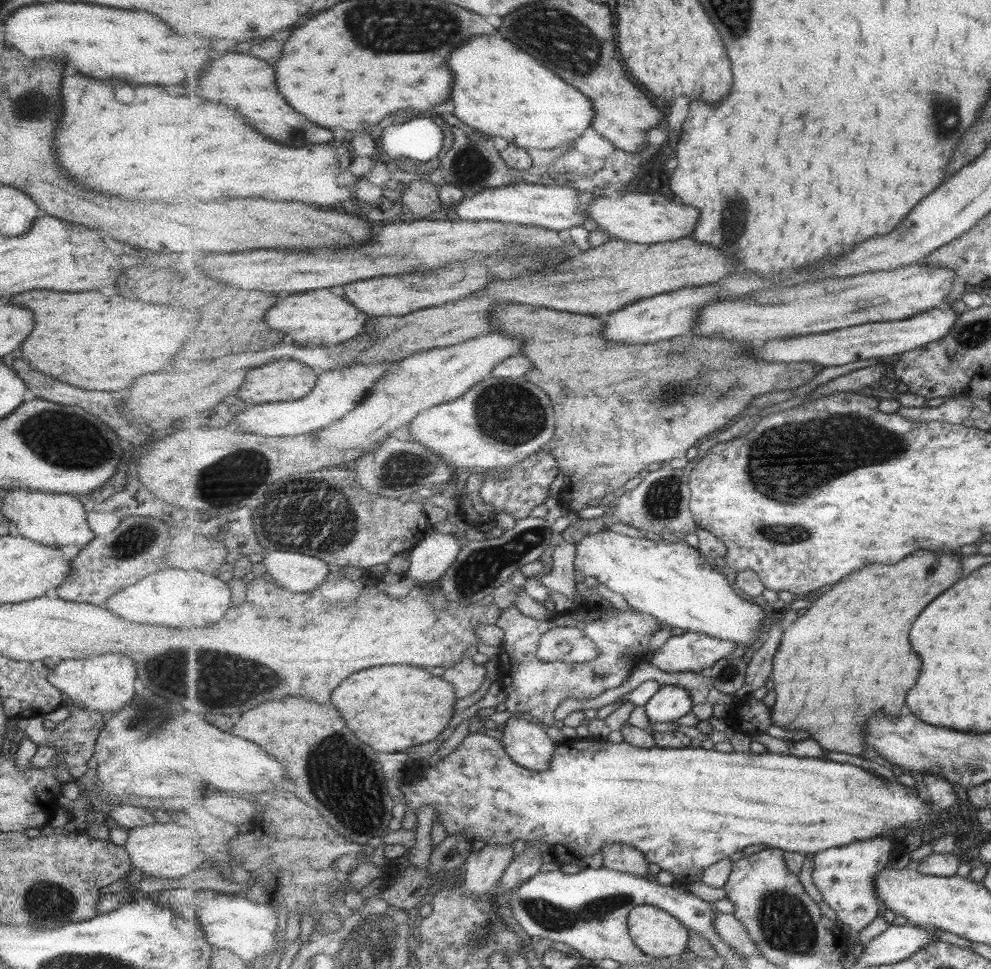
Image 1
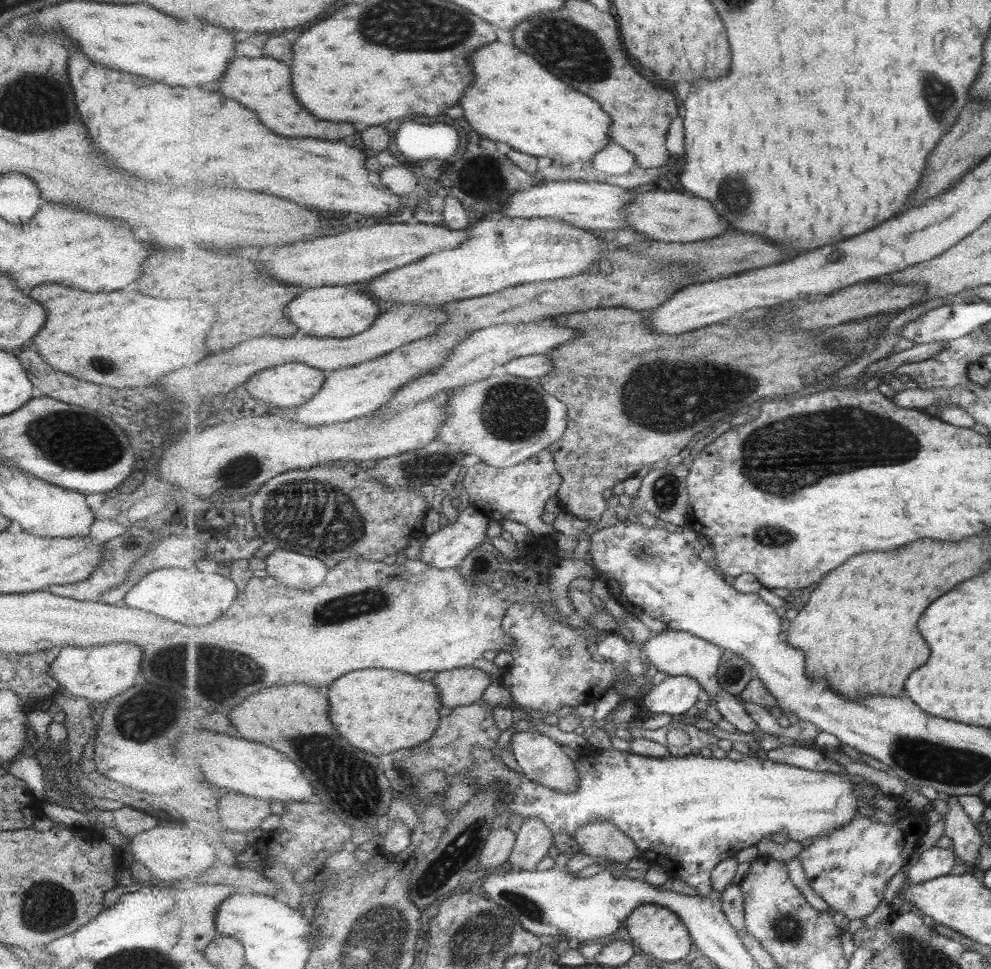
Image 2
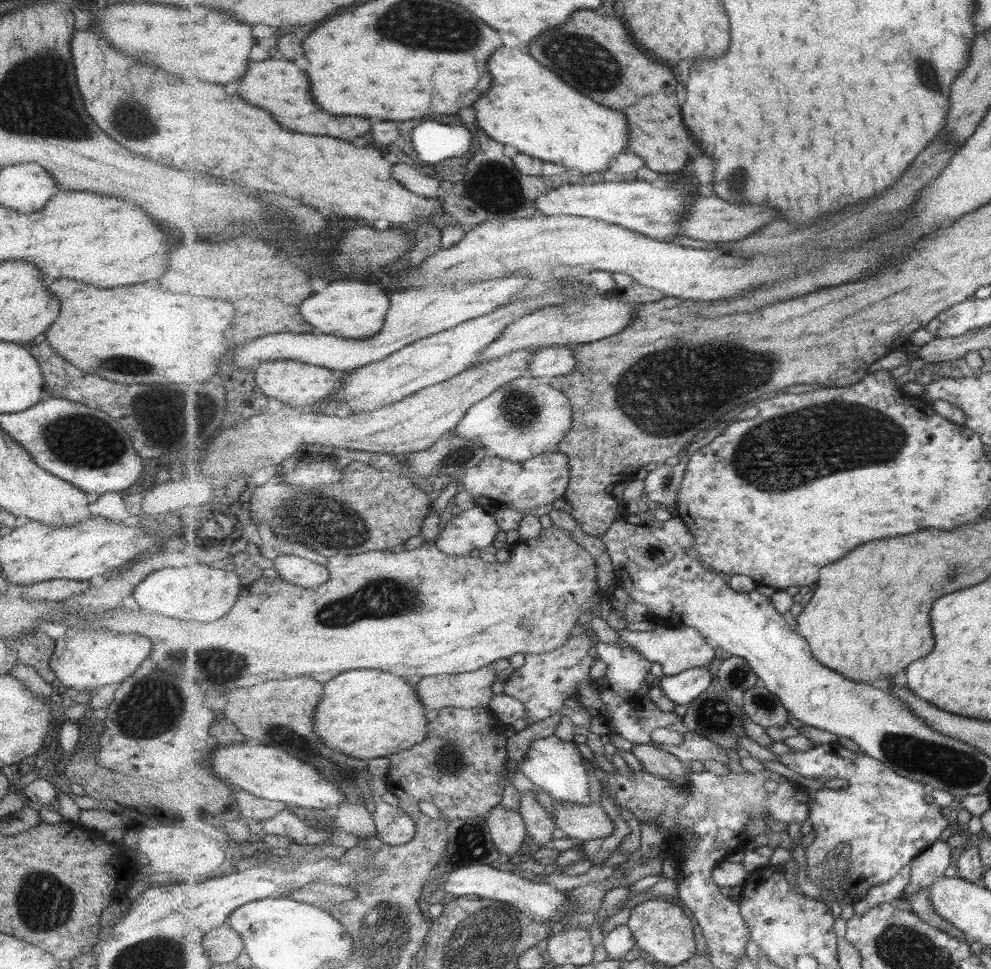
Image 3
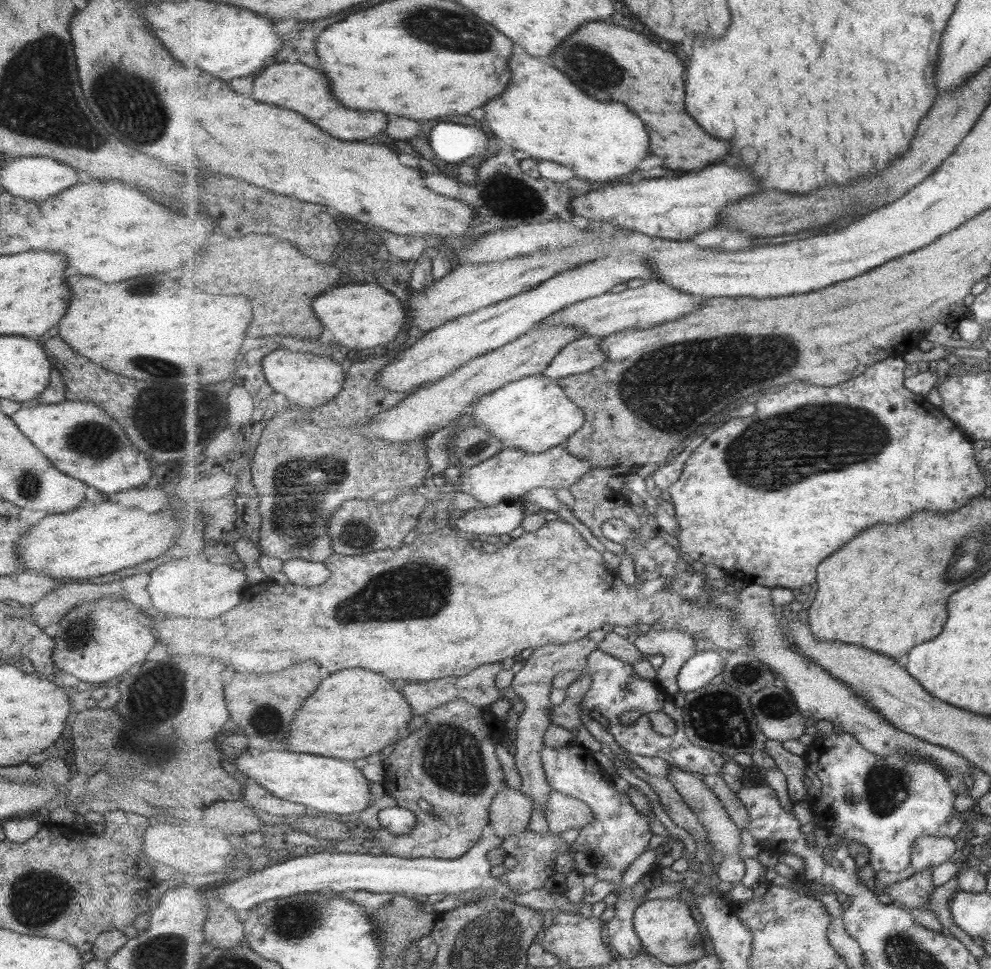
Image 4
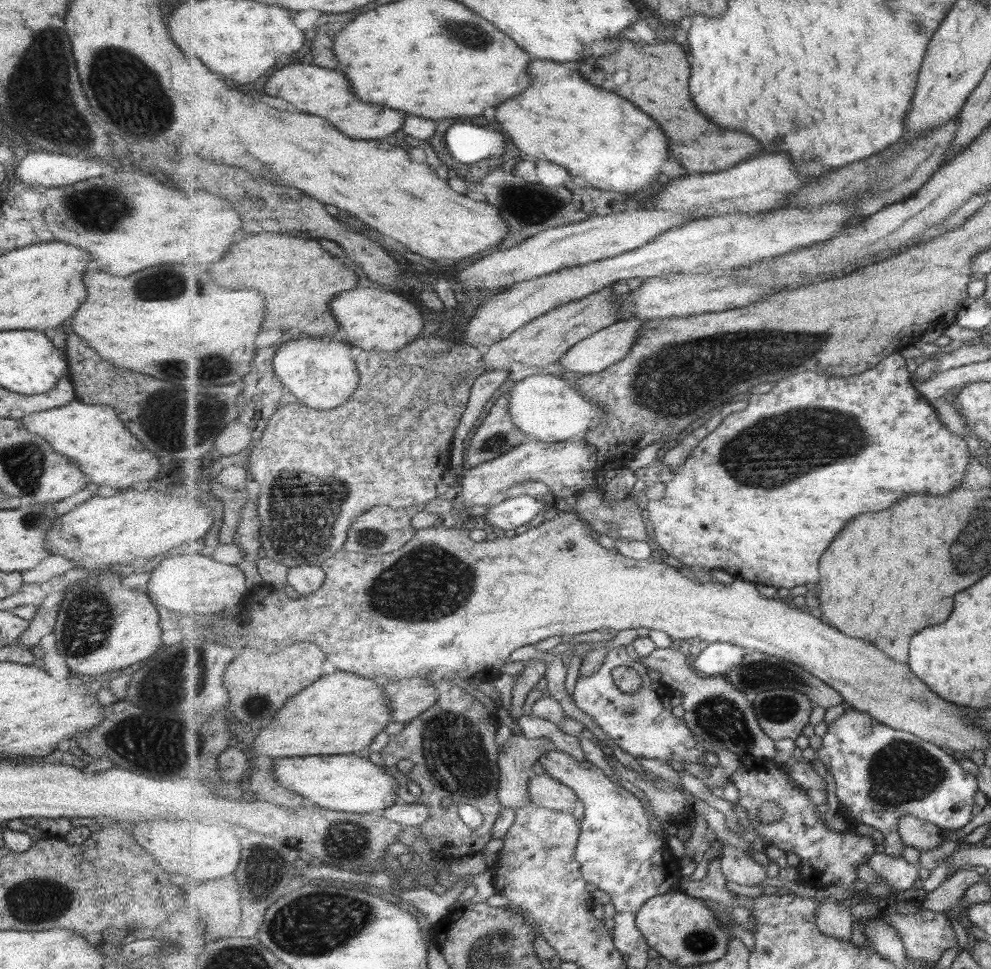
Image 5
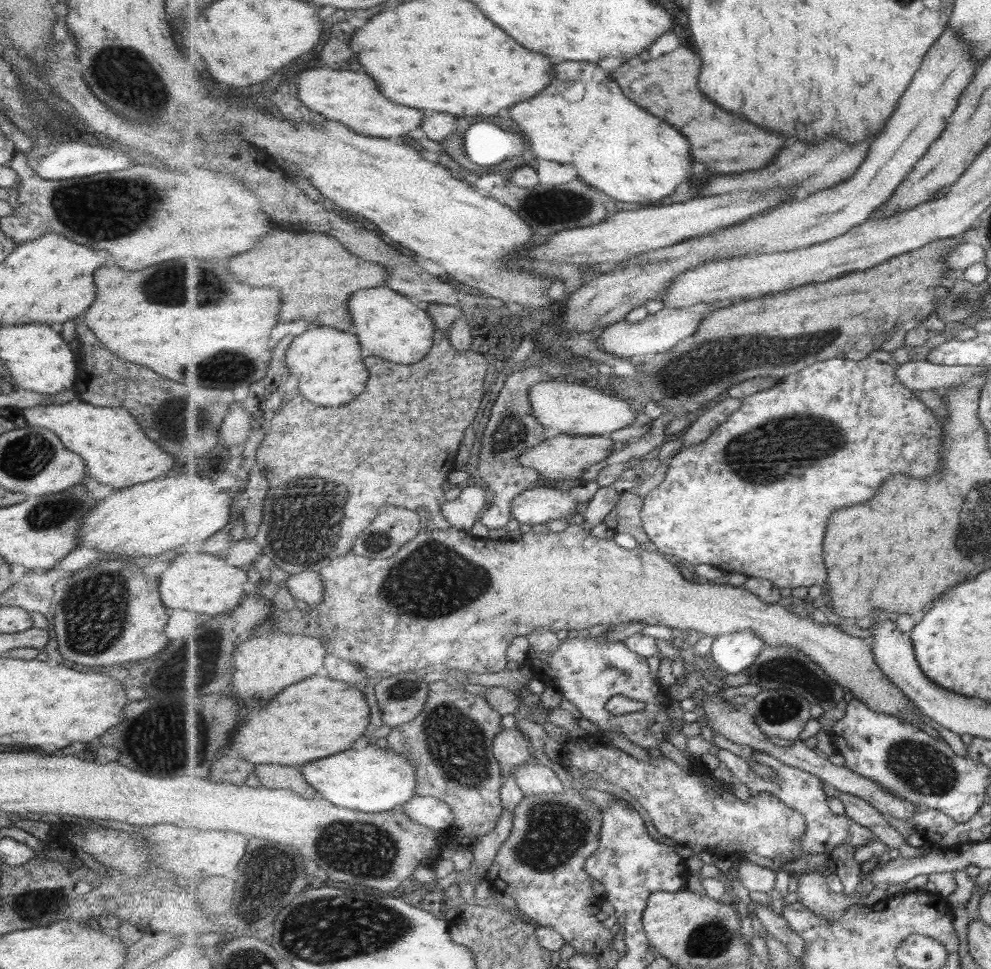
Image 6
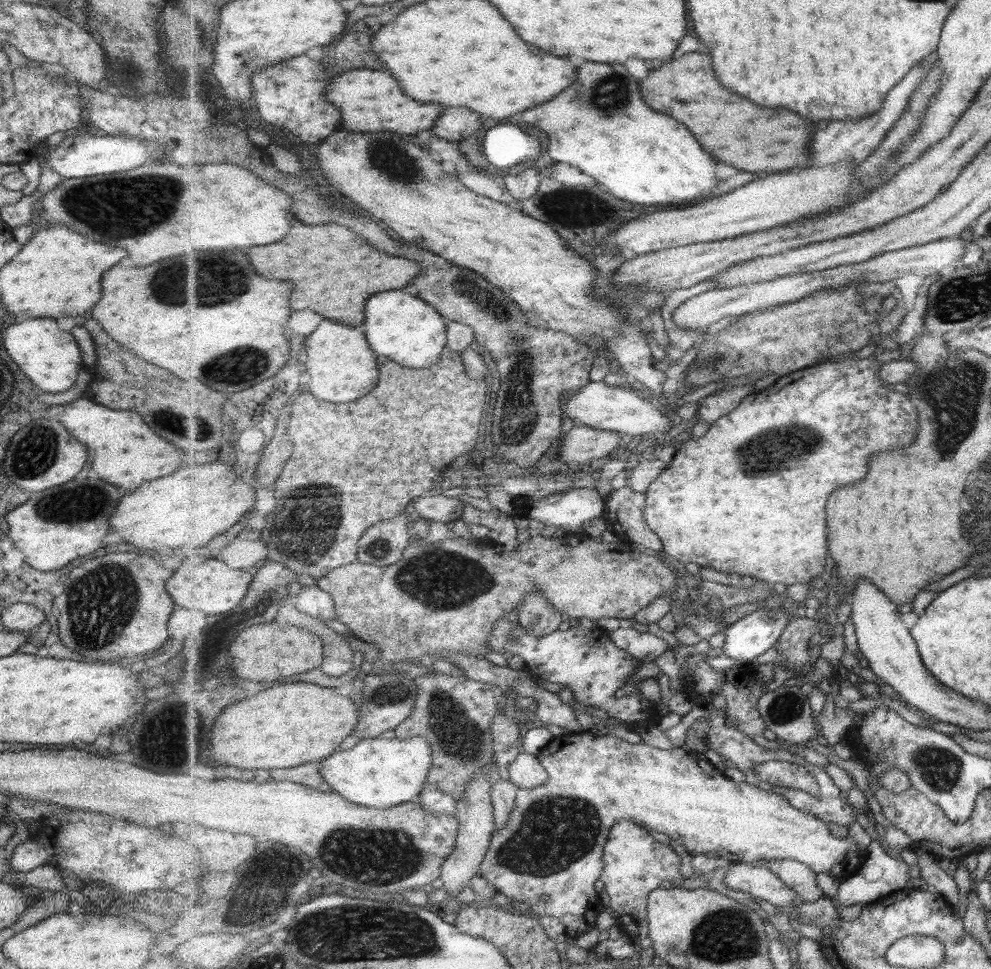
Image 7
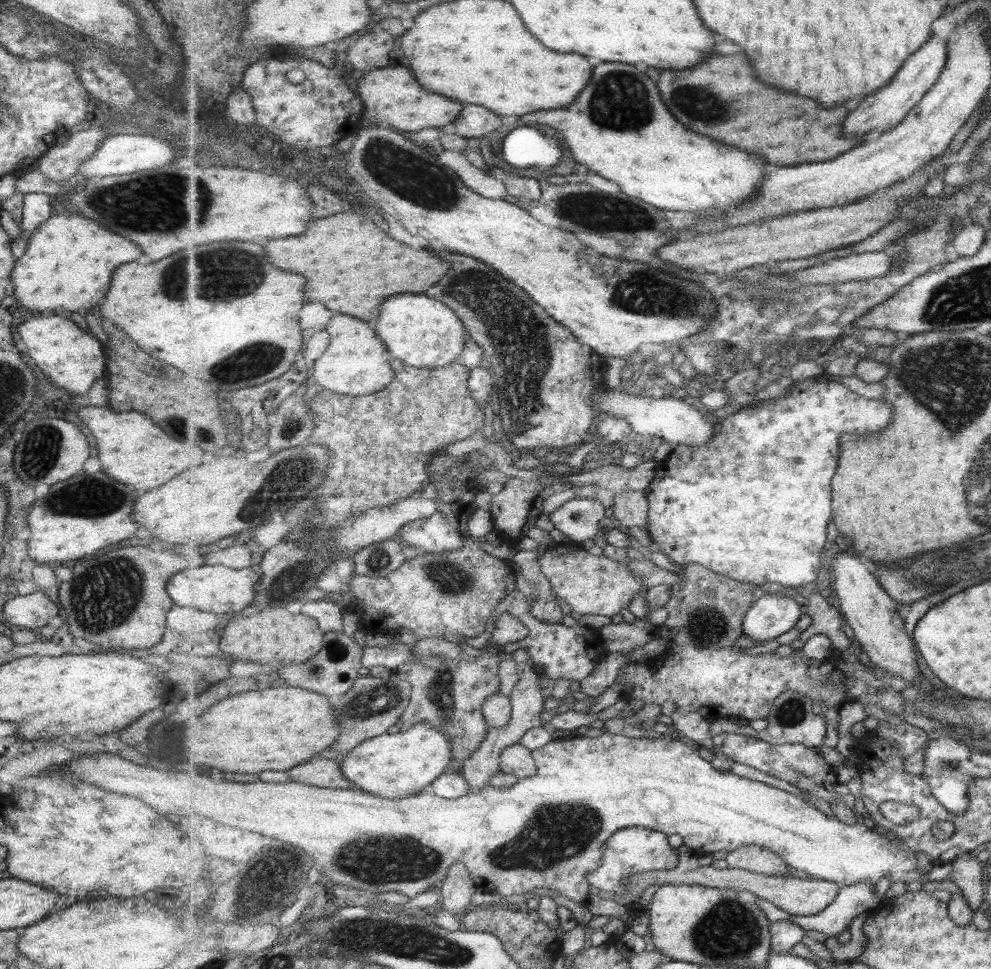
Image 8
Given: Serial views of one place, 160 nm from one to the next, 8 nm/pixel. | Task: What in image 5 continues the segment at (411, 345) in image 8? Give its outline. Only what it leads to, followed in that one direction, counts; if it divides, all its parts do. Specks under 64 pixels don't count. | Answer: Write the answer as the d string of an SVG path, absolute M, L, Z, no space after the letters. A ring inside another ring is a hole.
M361 288L337 294L332 300L333 314L346 331L348 342L357 350L389 352L410 345L423 330L423 314L409 300L395 294L391 288Z

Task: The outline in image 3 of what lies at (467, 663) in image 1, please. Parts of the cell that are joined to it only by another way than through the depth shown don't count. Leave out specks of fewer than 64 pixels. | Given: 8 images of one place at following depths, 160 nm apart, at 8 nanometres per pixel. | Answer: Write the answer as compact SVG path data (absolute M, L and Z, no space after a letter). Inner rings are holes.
M487 666L473 672L423 677L416 691L427 711L440 711L449 706L489 707L494 697L491 686L495 680L497 671Z

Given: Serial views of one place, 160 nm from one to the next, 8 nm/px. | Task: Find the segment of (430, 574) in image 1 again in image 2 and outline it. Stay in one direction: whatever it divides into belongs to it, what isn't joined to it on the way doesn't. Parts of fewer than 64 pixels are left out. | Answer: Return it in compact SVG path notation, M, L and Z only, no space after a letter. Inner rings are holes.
M471 505L460 512L457 522L445 524L421 544L420 559L429 566L445 570L456 568L487 538L490 517Z

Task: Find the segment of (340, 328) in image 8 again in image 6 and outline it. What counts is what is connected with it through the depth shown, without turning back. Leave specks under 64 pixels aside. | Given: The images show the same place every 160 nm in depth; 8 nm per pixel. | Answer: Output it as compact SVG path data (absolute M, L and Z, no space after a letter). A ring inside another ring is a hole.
M331 326L311 328L305 334L295 338L286 352L287 367L289 367L291 375L295 375L298 379L295 393L319 406L341 406L353 402L355 398L358 398L367 390L371 376L369 375L367 365L365 365L365 360L371 354L371 351L362 346L360 338L355 332L349 334L347 331Z

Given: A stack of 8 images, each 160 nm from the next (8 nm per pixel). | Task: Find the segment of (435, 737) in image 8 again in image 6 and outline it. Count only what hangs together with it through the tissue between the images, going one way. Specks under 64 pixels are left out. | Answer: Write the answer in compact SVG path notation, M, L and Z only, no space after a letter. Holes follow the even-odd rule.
M360 744L359 747L331 756L317 759L300 766L304 779L312 784L322 797L330 800L335 806L350 808L369 813L385 812L409 802L416 795L417 769L406 756L397 754L388 747L379 748L373 744Z

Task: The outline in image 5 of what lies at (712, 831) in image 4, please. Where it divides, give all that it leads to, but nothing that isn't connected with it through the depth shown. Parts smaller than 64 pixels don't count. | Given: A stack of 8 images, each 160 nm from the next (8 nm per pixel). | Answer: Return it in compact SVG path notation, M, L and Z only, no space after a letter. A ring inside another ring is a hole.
M724 843L722 848L720 864L726 880L738 885L757 886L767 878L767 872L761 864L757 864L745 851L728 843Z

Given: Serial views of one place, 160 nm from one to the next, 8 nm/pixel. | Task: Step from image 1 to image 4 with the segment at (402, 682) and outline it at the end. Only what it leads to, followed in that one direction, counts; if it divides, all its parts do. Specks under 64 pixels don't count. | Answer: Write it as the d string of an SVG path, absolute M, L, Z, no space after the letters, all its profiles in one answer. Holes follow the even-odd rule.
M351 668L331 674L305 710L297 714L289 746L293 752L321 754L341 760L359 760L377 754L389 744L397 744L411 724L414 712L409 701L385 675L373 670Z

